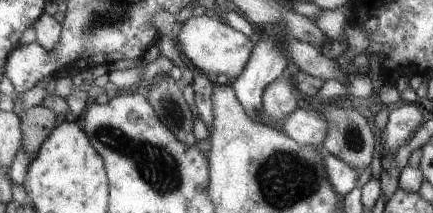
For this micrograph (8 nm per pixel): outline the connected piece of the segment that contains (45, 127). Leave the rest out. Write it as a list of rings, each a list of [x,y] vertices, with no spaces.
[[[44,105],[34,106],[21,115],[21,129],[26,143],[21,143],[28,153],[36,153],[42,142],[56,127],[58,115]]]

